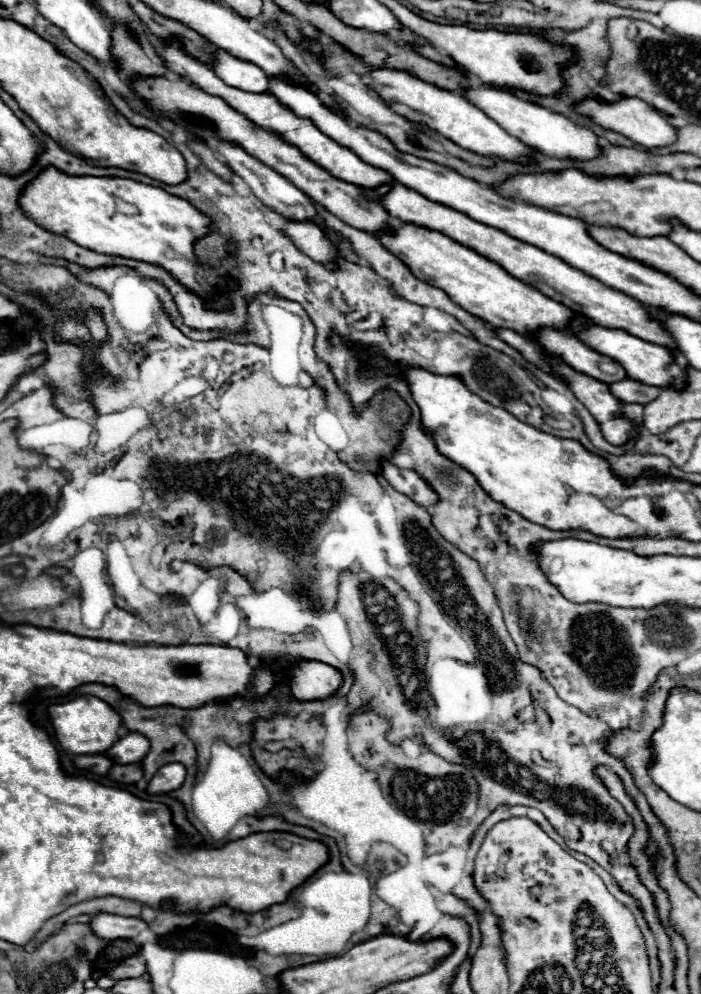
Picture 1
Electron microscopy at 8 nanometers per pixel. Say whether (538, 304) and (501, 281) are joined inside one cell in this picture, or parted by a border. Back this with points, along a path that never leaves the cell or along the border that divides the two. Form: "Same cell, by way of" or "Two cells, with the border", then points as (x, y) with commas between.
Same cell, by way of (516, 298)

